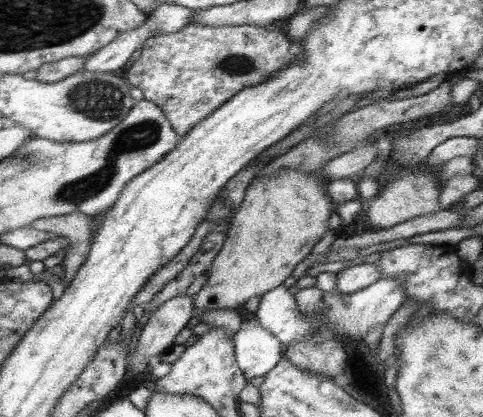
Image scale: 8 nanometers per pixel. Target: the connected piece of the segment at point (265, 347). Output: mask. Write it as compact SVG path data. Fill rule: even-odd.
M257 318L242 321L241 328L234 333L234 354L237 365L247 380L265 376L285 357L281 342L262 327Z

